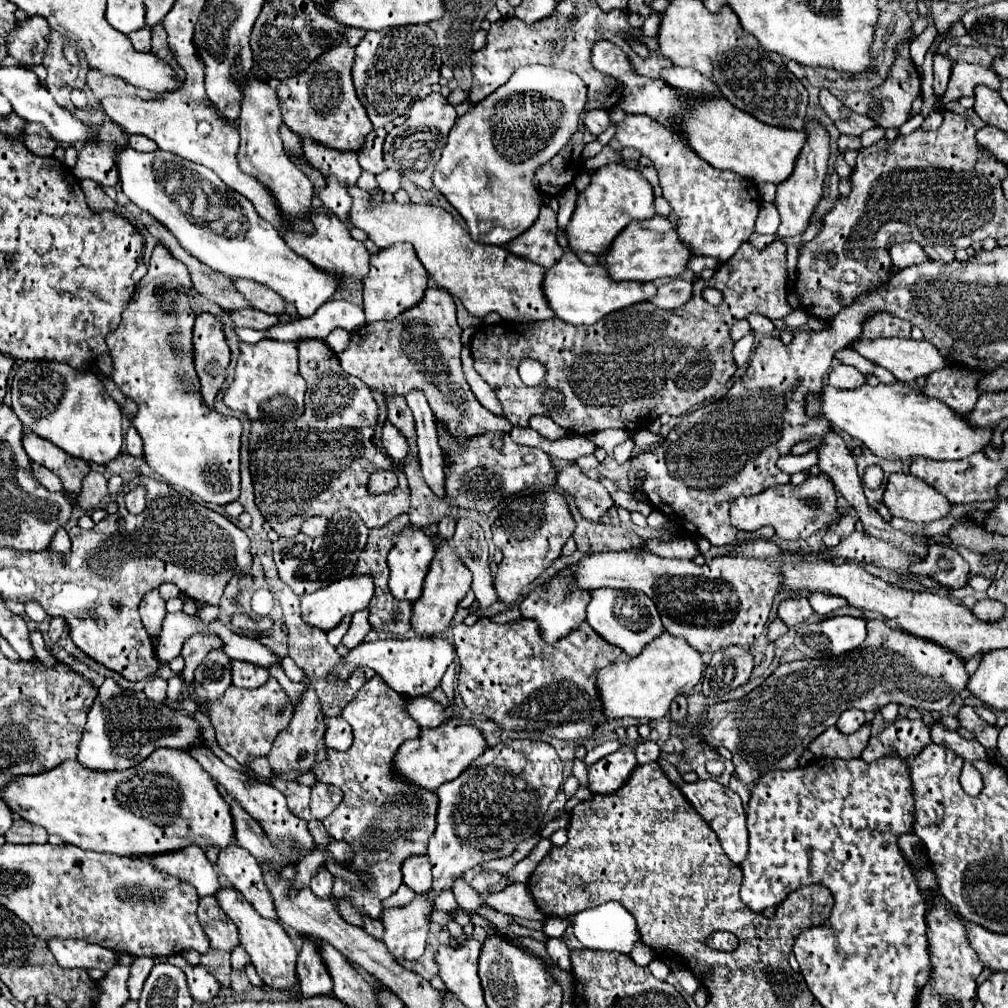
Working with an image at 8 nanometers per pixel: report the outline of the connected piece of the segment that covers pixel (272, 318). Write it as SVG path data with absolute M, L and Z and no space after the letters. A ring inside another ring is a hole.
M245 307L245 309L227 309L231 321L235 327L255 327L255 329L267 329L273 327L275 323L279 323L277 315L269 315L263 311L257 311L253 307Z

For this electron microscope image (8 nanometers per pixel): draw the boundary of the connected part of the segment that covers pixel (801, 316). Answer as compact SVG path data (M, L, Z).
M793 309L789 315L783 317L783 323L787 325L787 329L797 331L797 329L807 327L807 319L809 319L809 315L807 315L805 311L801 311L801 309Z

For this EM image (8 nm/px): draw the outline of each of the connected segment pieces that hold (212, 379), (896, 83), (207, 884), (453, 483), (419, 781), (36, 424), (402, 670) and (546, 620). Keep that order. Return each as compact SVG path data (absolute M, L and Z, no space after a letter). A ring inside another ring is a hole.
M209 313L199 315L195 321L193 359L195 359L195 371L201 383L201 399L203 403L207 403L207 407L213 407L215 403L213 399L227 375L231 351L225 341L219 319Z
M903 43L899 49L899 57L895 59L891 73L883 87L879 87L875 93L865 93L865 91L855 91L855 93L843 93L843 97L837 97L847 109L867 115L875 121L877 127L881 129L899 129L905 121L911 119L911 103L921 95L921 79L917 75L917 69L909 57L909 45Z
M185 847L183 851L175 851L175 855L159 855L159 859L143 859L157 867L163 873L171 873L185 883L191 883L199 897L205 895L215 895L221 885L219 885L219 875L215 867L209 863L201 847Z
M487 433L479 435L479 439L469 439L463 443L461 453L447 453L449 465L445 467L447 475L447 501L465 511L489 513L501 497L519 493L523 489L531 491L547 491L555 485L557 467L551 465L549 457L535 447L521 447L511 441L509 433ZM501 437L503 447L495 449L493 439Z
M447 721L435 729L423 729L417 739L405 741L395 755L395 769L405 781L411 781L419 787L427 787L429 791L437 791L439 785L457 779L485 749L487 741L477 727Z
M27 361L21 363L17 369L13 383L11 383L11 397L13 397L13 411L21 419L27 431L37 433L39 437L51 441L65 453L85 459L89 463L107 463L115 459L123 449L123 427L121 427L121 407L107 395L103 383L91 371L77 371L67 363L57 361Z
M433 635L433 637L405 637L405 639L389 639L389 637L379 637L371 641L363 641L357 647L349 649L345 657L339 659L339 663L333 667L329 673L329 683L333 685L343 685L351 677L353 671L361 667L371 667L377 675L389 683L391 689L403 693L405 697L419 697L427 695L433 691L441 677L445 675L447 667L455 659L455 645L449 643L447 639Z
M551 587L551 591L533 589L519 603L521 617L539 621L547 643L559 641L567 631L585 621L583 607L587 605L589 591L571 591L571 587Z

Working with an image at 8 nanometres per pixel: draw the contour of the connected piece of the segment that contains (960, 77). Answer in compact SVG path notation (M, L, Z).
M955 63L953 65L953 75L951 75L951 81L949 81L949 87L947 87L947 95L943 97L943 103L957 101L965 95L973 95L973 89L977 85L987 85L987 87L999 91L1001 79L991 67Z

